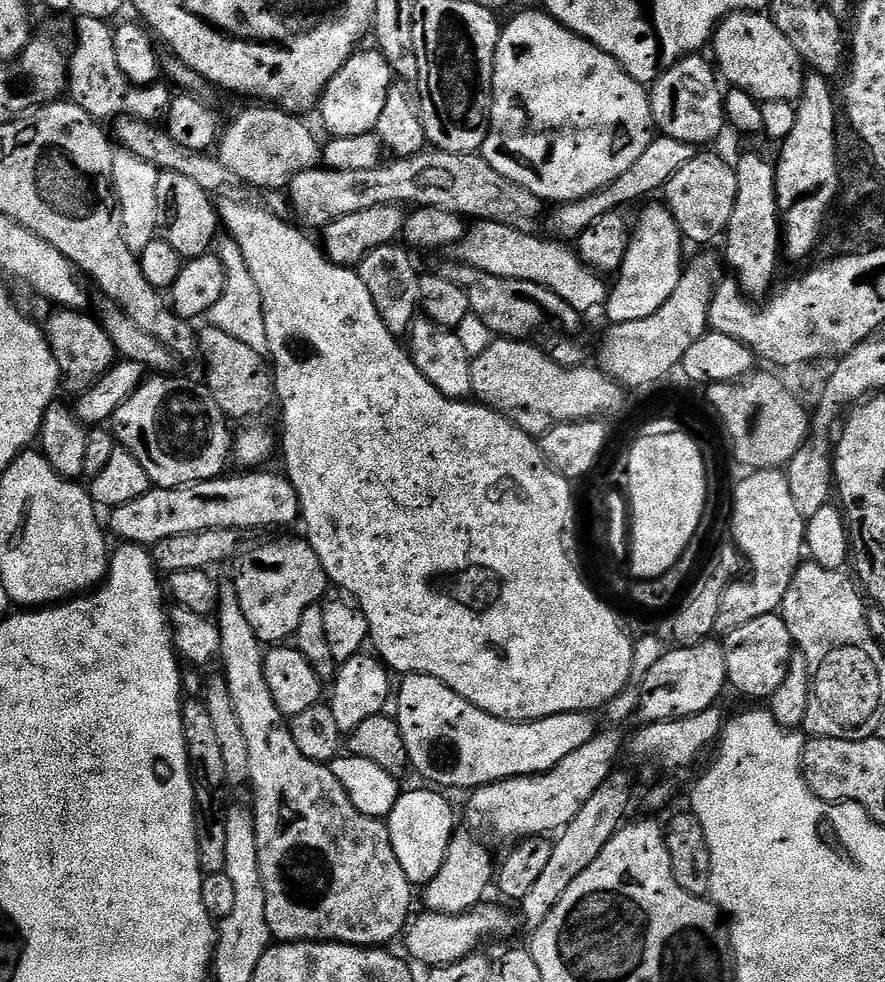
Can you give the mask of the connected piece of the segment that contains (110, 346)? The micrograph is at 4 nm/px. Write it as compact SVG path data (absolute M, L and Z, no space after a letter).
M60 308L48 316L48 321L43 321L44 335L48 337L48 345L58 362L58 370L62 377L62 384L65 389L69 388L73 394L89 392L93 386L107 374L113 364L117 363L118 353L114 342L110 342L110 334L101 326L95 315L87 316L89 313L75 308Z

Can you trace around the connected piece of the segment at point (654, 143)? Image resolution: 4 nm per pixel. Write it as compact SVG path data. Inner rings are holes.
M657 135L648 144L642 158L638 158L638 162L634 162L634 166L630 166L630 170L626 170L626 174L622 174L614 182L610 182L605 188L590 194L584 200L569 200L553 207L556 209L553 212L551 209L546 220L547 227L548 224L552 227L551 235L564 242L575 241L576 237L582 234L582 230L586 230L586 226L590 226L590 222L602 218L602 214L623 209L628 206L624 204L632 204L635 200L644 202L655 197L652 195L655 192L657 195L664 189L666 182L670 182L670 178L674 178L674 174L678 174L678 170L682 170L682 166L686 166L686 162L690 162L690 158L694 158L696 155L698 155L697 149L691 144L680 142L677 138Z

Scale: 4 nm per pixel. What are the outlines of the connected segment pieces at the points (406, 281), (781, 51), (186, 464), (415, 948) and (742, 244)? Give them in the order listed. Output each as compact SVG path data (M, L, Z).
M393 242L384 246L378 246L376 250L370 250L366 258L358 265L358 271L362 282L370 290L370 298L374 298L374 306L378 306L378 314L382 322L386 322L386 330L398 338L407 337L413 320L417 319L421 311L420 306L420 277L421 269L416 269L412 261L413 253L403 243Z
M763 11L733 12L716 28L716 35L710 41L711 51L716 51L715 67L719 75L734 88L746 90L757 100L799 101L804 93L806 65L798 50L778 30L771 15Z
M164 374L145 379L138 390L134 390L131 398L118 406L110 421L115 443L134 454L138 462L142 462L142 470L146 470L150 482L157 488L185 488L187 484L221 479L229 471L228 460L230 464L234 456L234 432L233 429L228 429L228 417L224 415L218 402L214 402L214 394L210 394L207 383L168 379L172 378Z
M481 902L468 912L457 916L442 914L441 912L425 911L407 925L403 933L402 941L408 947L408 952L420 964L427 966L439 966L441 964L453 964L464 956L473 955L483 946L487 940L500 940L508 936L516 928L516 920L504 908L496 904Z
M744 156L735 161L736 177L738 178L738 198L734 202L734 214L730 214L728 231L723 237L723 259L727 267L733 268L734 279L749 298L764 298L773 291L772 279L776 276L776 267L782 260L782 217L780 214L780 197L778 195L778 173L770 159L763 160L760 156Z

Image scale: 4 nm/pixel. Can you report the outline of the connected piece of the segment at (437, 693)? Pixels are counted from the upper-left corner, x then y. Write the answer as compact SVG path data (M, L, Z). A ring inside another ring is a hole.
M408 674L401 680L404 681L399 681L394 696L394 718L406 742L409 765L414 772L416 768L418 775L425 776L429 785L444 790L475 790L499 780L541 776L558 766L562 758L574 754L574 750L582 750L598 731L592 712L567 712L523 722L503 720L487 716L438 678Z

